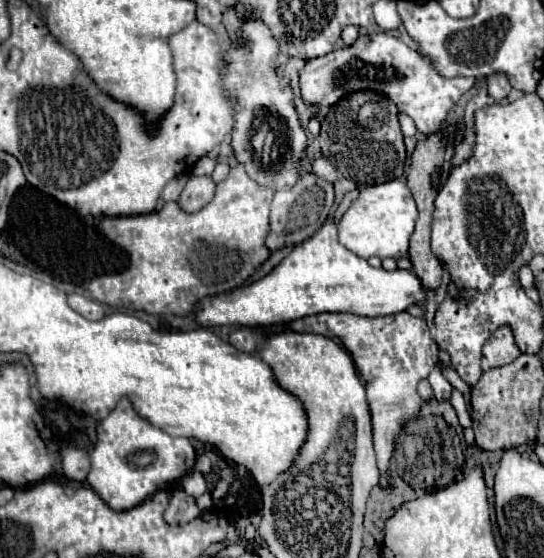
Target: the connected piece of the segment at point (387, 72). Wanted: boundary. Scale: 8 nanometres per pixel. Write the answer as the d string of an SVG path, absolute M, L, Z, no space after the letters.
M380 31L360 35L354 45L332 51L324 57L316 57L306 63L300 73L300 91L306 103L328 107L342 99L342 95L350 91L358 91L362 87L370 87L374 91L382 91L394 99L400 113L406 113L416 123L422 135L432 135L454 103L476 83L472 77L442 77L432 67L432 61L424 57L420 51L408 47L404 41Z

